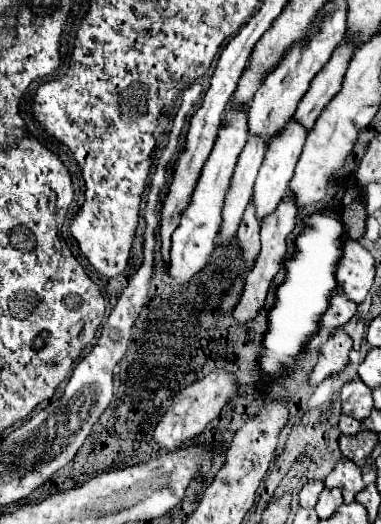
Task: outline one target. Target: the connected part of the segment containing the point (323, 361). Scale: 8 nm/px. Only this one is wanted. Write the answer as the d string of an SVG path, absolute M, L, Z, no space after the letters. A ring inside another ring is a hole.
M338 329L332 335L332 339L320 349L318 363L310 373L310 385L318 385L328 375L340 373L344 369L344 365L348 363L350 349L352 349L352 337L348 333L344 333L342 329Z

